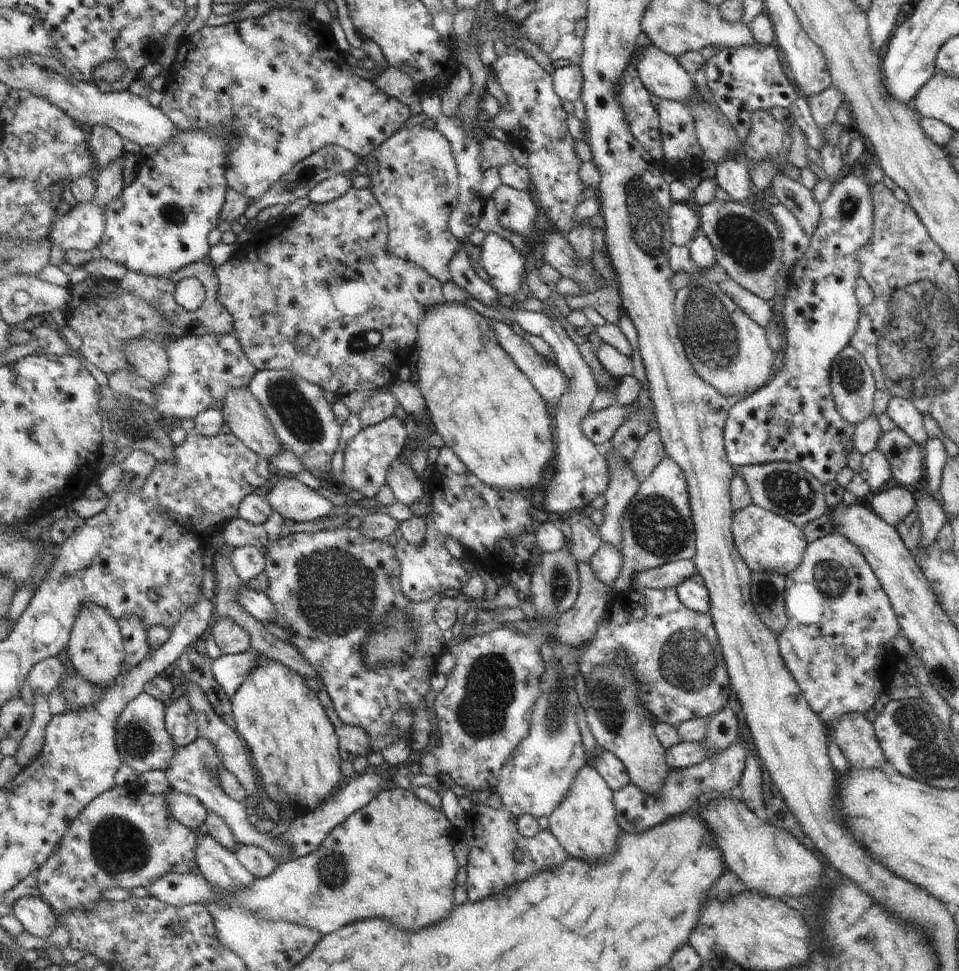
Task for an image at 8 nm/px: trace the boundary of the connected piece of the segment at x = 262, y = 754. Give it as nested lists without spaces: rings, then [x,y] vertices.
[[[260,655],[258,668],[231,700],[238,725],[237,732],[245,741],[252,763],[260,773],[262,791],[268,800],[281,808],[281,812],[289,812],[295,820],[302,812],[315,811],[347,780],[341,772],[341,762],[344,759],[340,753],[338,732],[318,695],[307,686],[305,678],[298,673]]]

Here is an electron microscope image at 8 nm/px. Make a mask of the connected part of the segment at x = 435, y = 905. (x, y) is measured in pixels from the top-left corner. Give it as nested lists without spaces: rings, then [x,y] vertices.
[[[396,787],[395,789],[383,790],[370,804],[367,804],[366,808],[359,810],[355,815],[352,815],[343,825],[335,828],[334,831],[329,834],[329,837],[323,842],[323,845],[314,853],[295,861],[288,861],[287,863],[281,863],[279,869],[269,877],[265,879],[257,879],[253,885],[250,885],[243,891],[235,892],[235,894],[229,894],[229,896],[219,896],[219,892],[214,890],[214,887],[210,884],[210,881],[205,880],[202,874],[197,871],[191,873],[170,873],[158,879],[153,885],[149,886],[149,890],[152,897],[161,900],[164,904],[170,905],[172,908],[191,906],[191,904],[221,904],[221,906],[229,906],[233,909],[236,906],[237,909],[242,909],[257,917],[271,921],[286,921],[301,924],[302,926],[319,930],[324,936],[332,934],[347,926],[353,922],[359,920],[370,920],[371,918],[387,918],[391,920],[391,924],[397,924],[399,928],[403,930],[409,930],[409,932],[419,932],[423,928],[429,928],[433,924],[439,924],[441,920],[449,918],[453,908],[457,905],[455,902],[455,892],[457,887],[457,874],[459,874],[459,864],[457,864],[457,858],[455,858],[455,843],[461,840],[462,836],[455,836],[457,830],[454,825],[449,822],[447,816],[437,810],[433,806],[426,804],[425,801],[421,801],[411,790],[403,790],[403,788]]]

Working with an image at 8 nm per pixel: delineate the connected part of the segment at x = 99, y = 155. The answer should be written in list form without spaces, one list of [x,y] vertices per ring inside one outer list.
[[[92,126],[89,148],[95,158],[95,166],[98,169],[107,168],[111,162],[123,157],[126,153],[125,142],[125,138],[109,126]]]

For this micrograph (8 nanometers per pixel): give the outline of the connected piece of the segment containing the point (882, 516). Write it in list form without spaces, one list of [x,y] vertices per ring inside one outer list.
[[[898,485],[887,490],[878,490],[870,496],[871,511],[885,524],[895,527],[915,506],[913,494]]]

